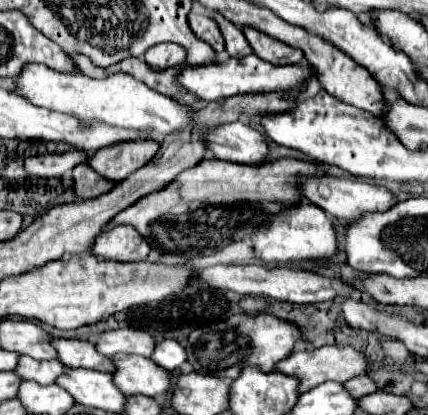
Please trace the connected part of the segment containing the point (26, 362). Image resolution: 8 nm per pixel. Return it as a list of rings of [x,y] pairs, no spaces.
[[[20,356],[16,372],[24,380],[34,380],[38,384],[54,384],[60,374],[68,372],[68,368],[60,360],[34,360],[28,356]]]

